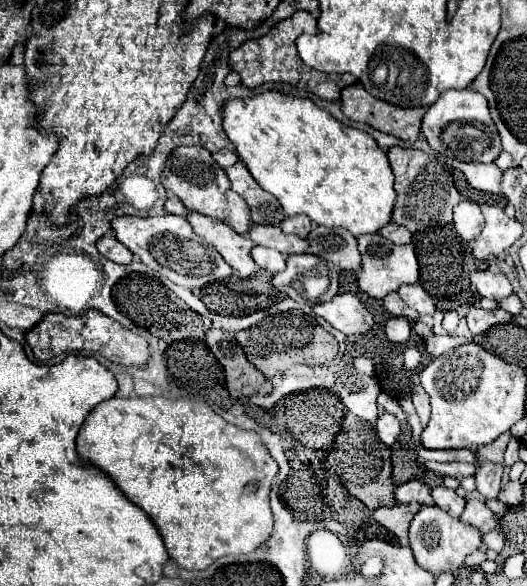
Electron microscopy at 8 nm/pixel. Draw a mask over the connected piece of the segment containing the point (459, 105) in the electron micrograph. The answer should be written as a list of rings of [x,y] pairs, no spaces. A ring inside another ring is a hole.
[[[446,90],[426,110],[422,134],[434,152],[464,162],[494,162],[502,152],[498,130],[488,112],[488,102],[474,90]]]

